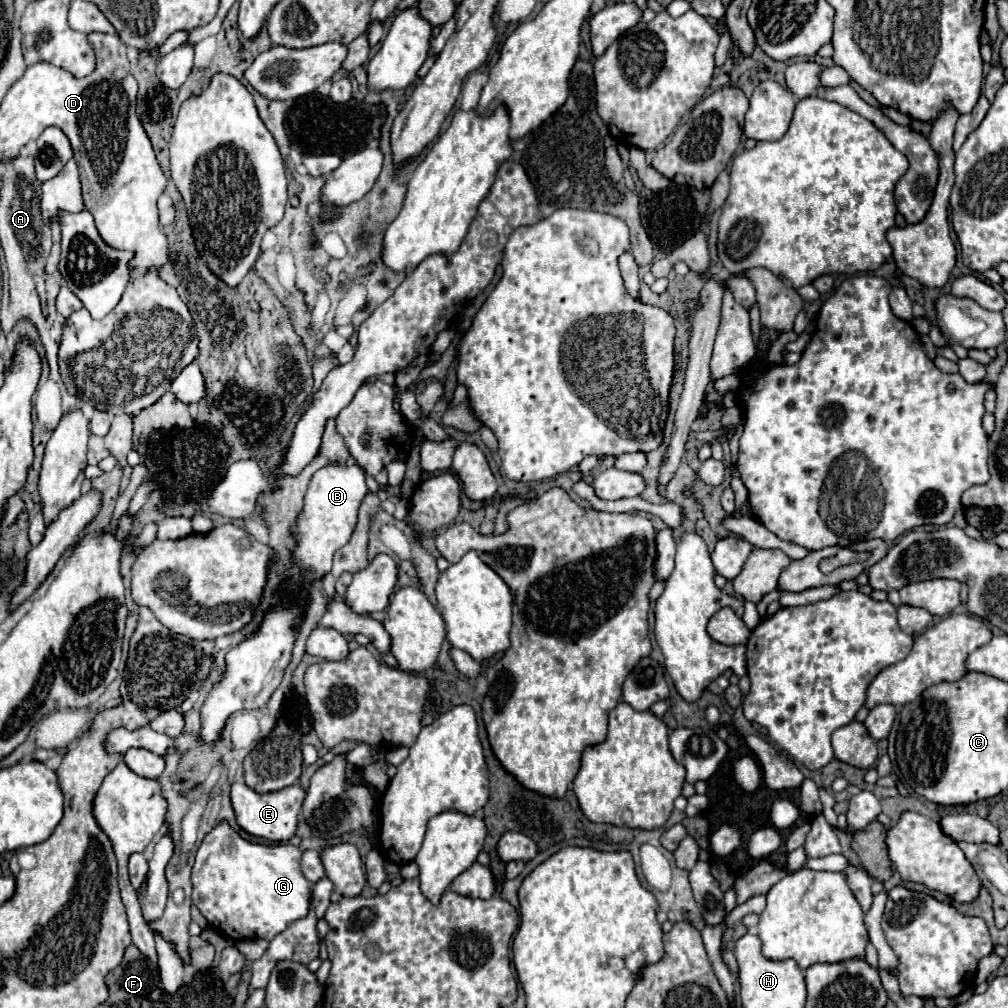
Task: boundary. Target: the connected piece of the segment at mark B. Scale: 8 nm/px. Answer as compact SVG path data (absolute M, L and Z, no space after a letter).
M329 464L313 474L305 494L305 508L295 524L297 552L293 554L293 558L309 570L307 576L313 578L331 570L335 550L339 550L351 538L351 532L357 522L357 508L365 494L367 494L365 472L359 464L353 466Z

